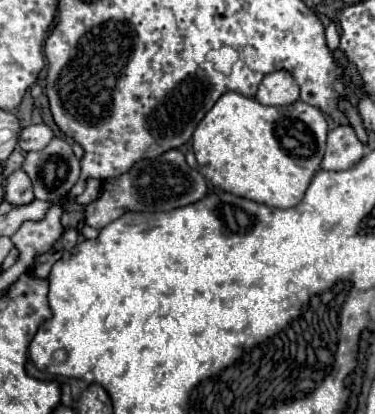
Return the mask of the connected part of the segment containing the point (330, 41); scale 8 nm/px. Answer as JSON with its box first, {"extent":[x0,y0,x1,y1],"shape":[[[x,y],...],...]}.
{"extent":[325,22,339,52],"shape":[[[331,22],[325,30],[325,38],[327,38],[327,46],[331,52],[335,52],[339,48],[339,34],[337,34],[337,26]]]}

